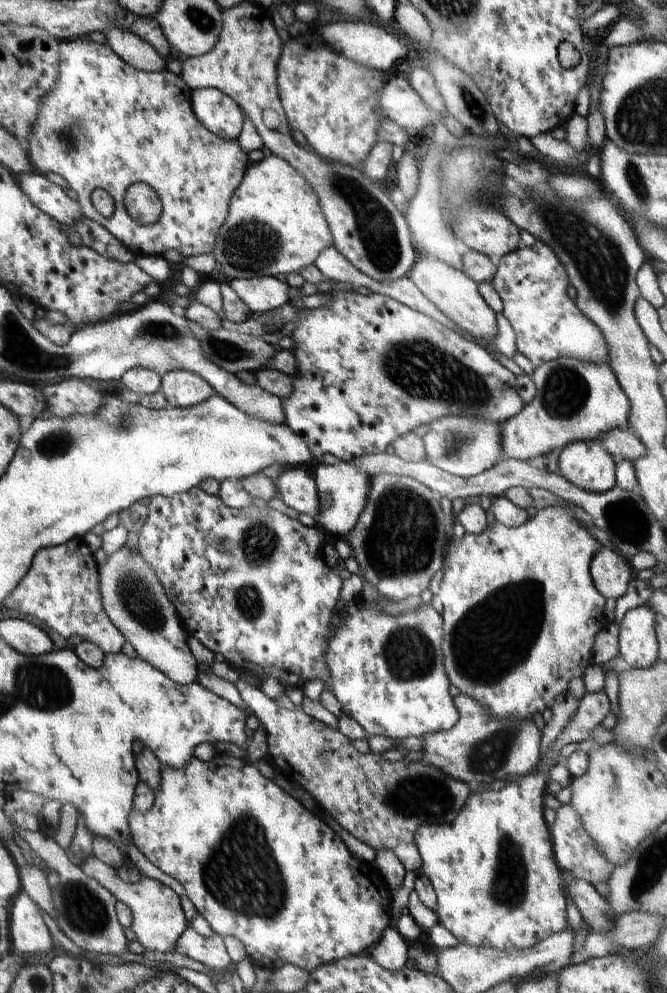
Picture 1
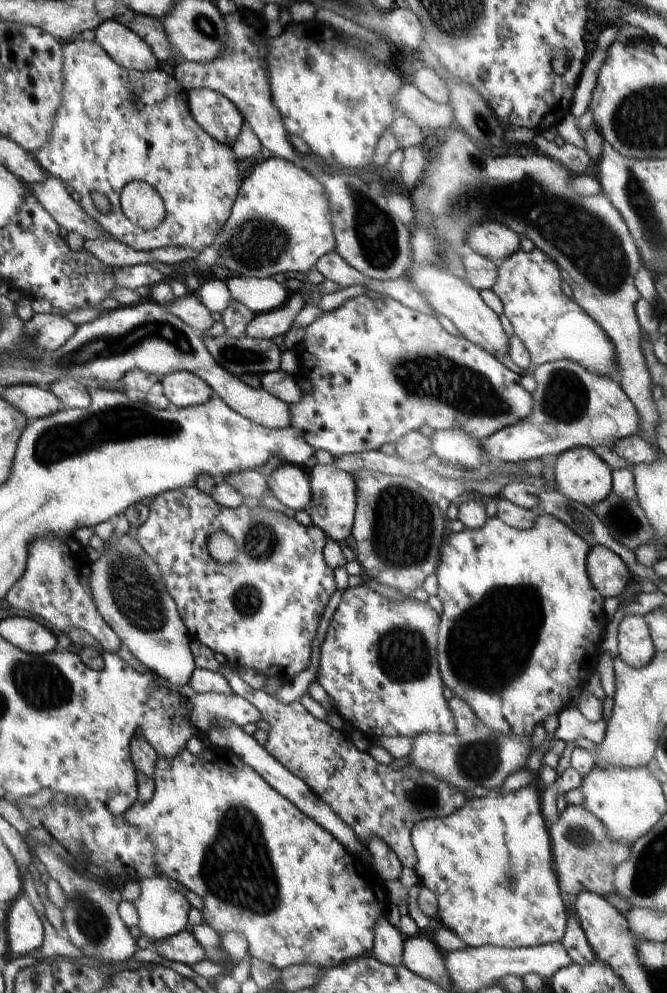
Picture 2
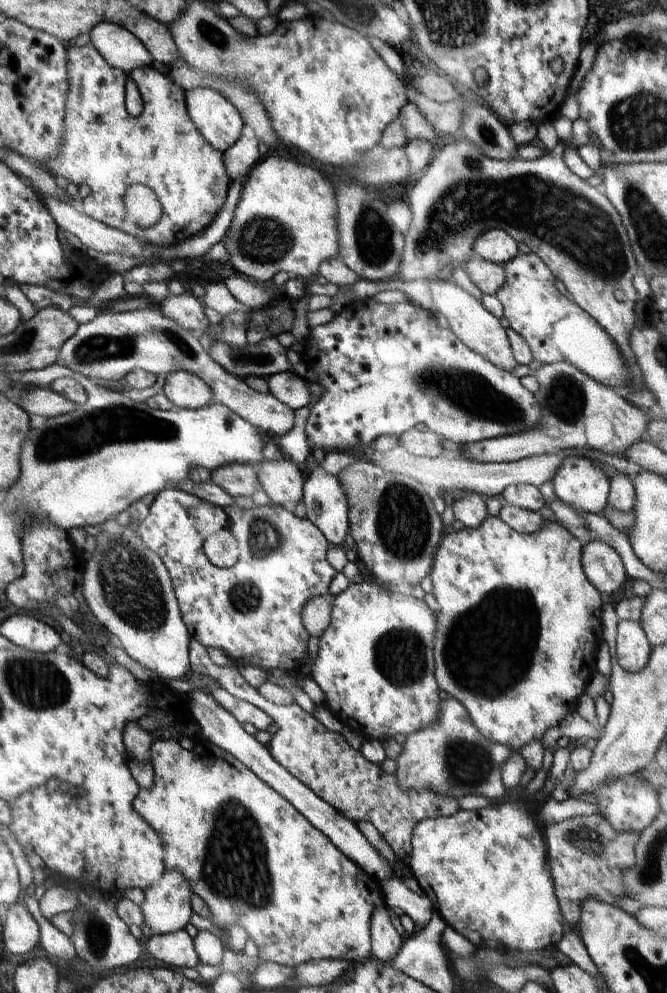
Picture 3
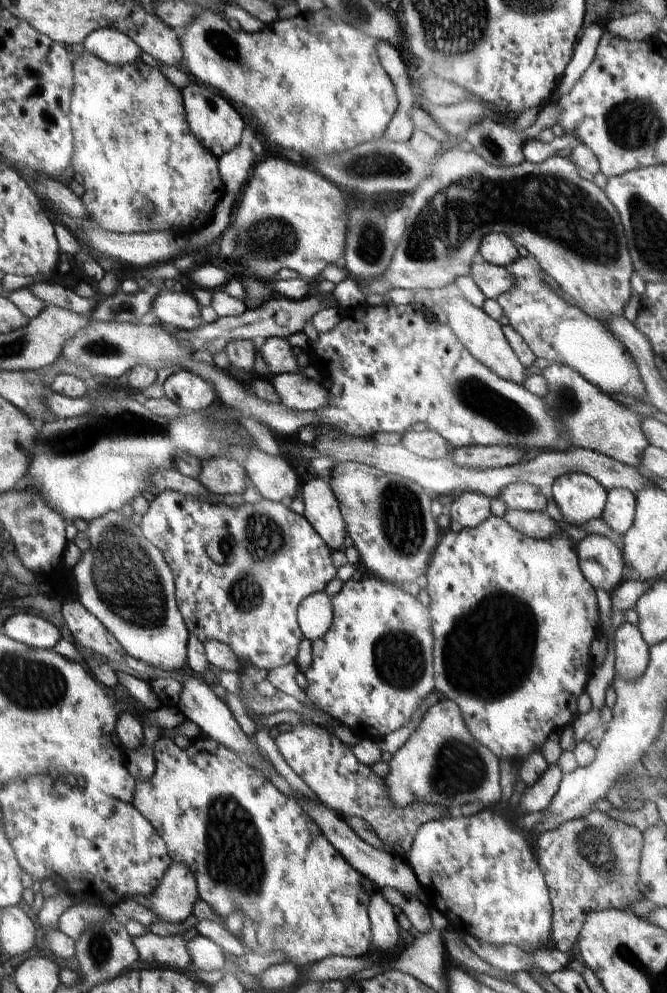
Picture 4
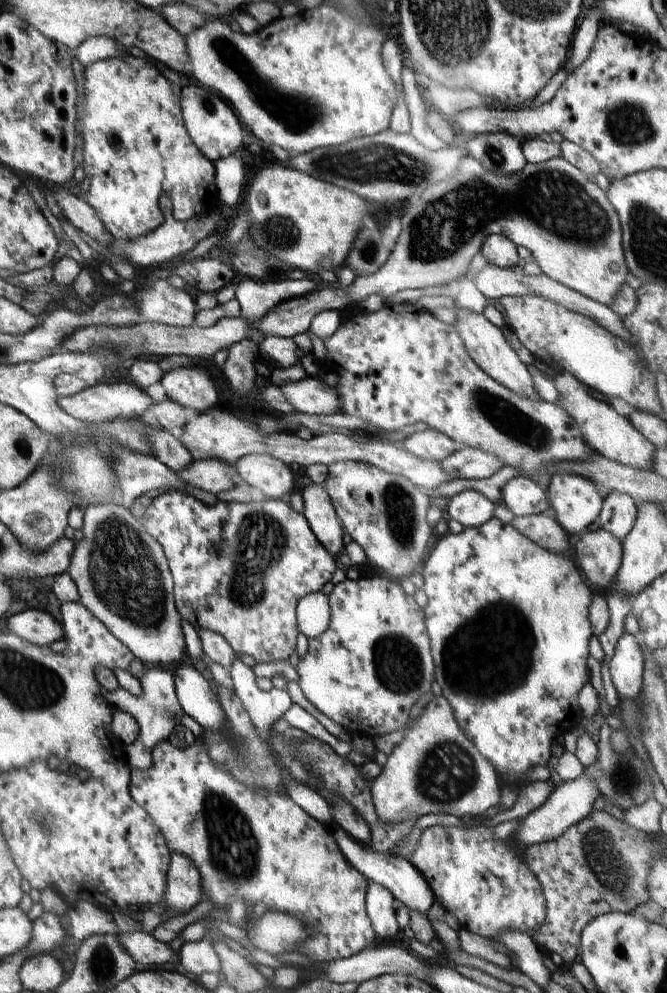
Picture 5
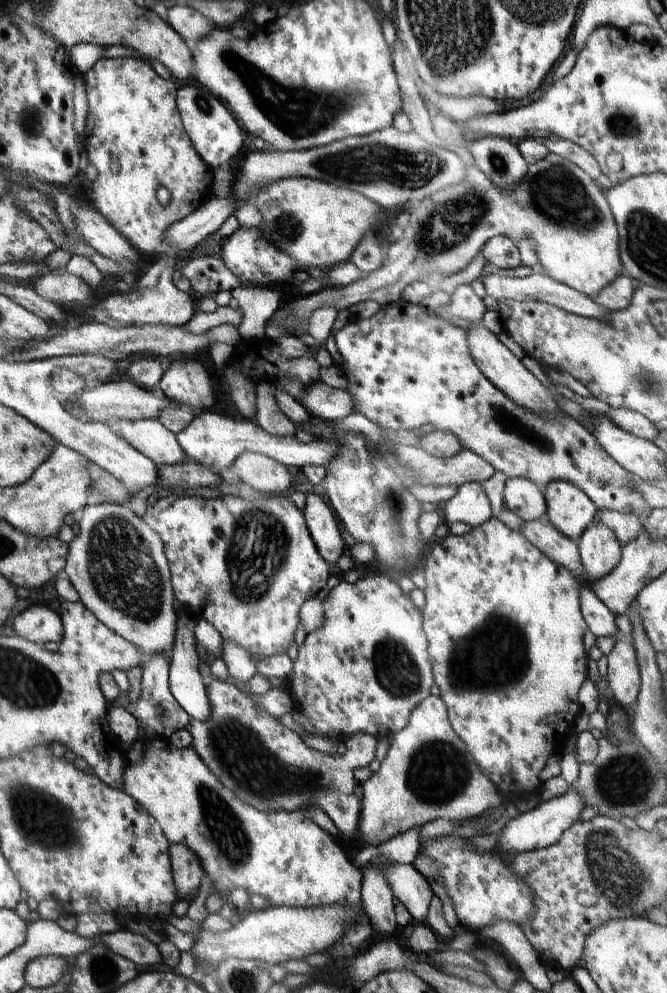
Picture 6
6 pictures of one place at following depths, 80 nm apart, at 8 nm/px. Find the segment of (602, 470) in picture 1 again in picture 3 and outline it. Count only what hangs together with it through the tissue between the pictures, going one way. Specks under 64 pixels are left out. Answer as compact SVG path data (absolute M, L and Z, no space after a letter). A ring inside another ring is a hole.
M564 458L552 481L556 498L573 509L602 515L608 508L610 481L590 458Z

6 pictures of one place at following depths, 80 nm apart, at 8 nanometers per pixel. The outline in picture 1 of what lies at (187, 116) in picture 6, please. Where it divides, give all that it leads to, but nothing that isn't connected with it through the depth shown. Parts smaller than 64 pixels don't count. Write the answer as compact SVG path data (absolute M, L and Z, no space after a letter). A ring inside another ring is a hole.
M214 87L193 89L191 103L196 118L210 132L223 139L237 140L246 116L229 96Z

